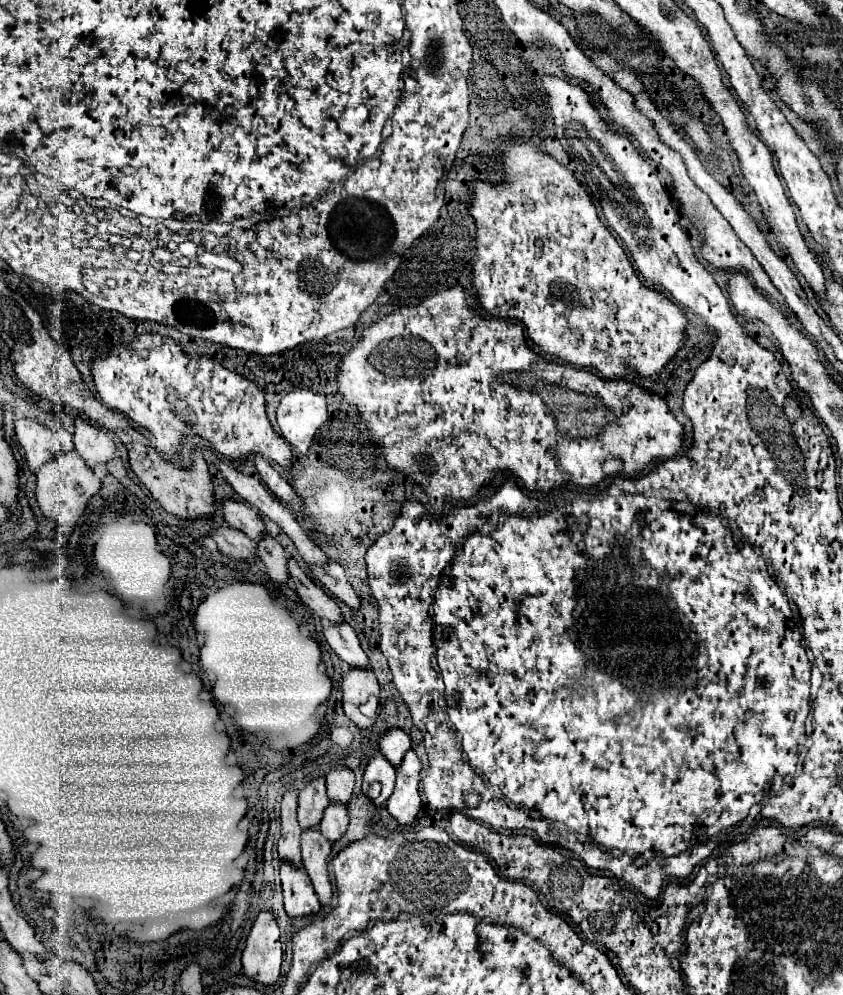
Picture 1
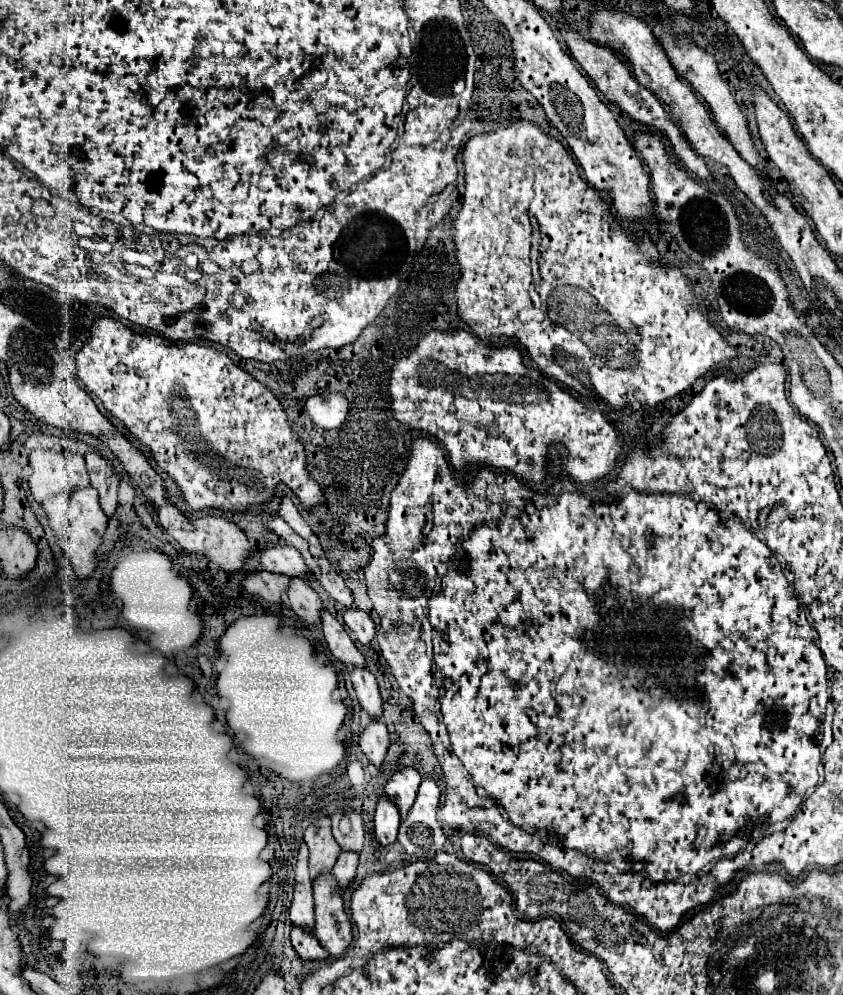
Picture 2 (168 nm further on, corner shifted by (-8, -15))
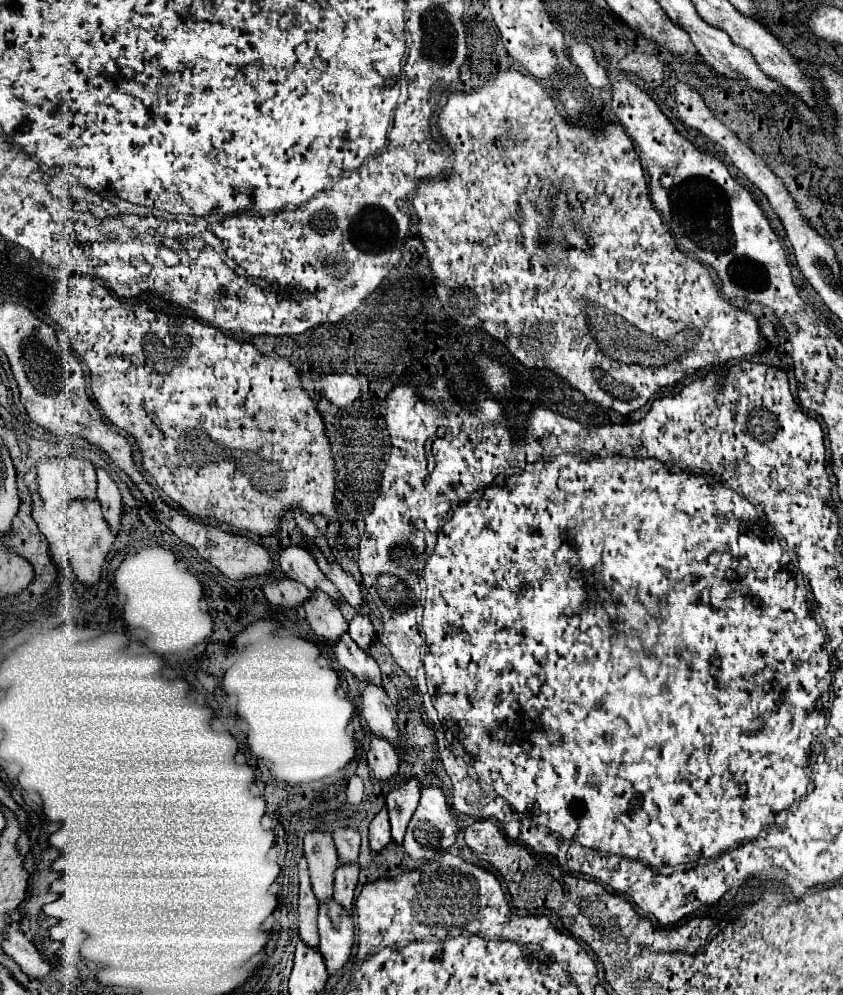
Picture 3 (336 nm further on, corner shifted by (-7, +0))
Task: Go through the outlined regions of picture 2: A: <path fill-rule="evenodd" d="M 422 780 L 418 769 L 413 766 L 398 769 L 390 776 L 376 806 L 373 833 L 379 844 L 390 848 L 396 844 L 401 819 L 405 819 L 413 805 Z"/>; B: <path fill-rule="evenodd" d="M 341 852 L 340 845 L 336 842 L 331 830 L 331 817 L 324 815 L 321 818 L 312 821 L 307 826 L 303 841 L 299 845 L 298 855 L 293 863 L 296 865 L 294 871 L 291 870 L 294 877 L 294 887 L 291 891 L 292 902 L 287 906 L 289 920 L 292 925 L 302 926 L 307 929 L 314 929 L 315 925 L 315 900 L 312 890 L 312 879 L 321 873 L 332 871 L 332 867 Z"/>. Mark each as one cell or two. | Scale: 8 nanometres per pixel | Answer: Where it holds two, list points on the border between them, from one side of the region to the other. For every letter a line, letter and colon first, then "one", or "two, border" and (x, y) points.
A: two, border (384, 793), (395, 805), (401, 818)
B: two, border (303, 840), (308, 849), (308, 875), (311, 879)

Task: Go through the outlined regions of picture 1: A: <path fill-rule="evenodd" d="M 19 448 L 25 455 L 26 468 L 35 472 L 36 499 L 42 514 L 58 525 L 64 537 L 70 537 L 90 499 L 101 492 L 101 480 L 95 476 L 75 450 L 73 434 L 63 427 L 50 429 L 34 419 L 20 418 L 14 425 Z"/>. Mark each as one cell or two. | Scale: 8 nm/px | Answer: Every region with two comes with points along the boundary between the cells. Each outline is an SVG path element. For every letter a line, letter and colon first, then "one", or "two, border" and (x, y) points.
A: two, border (74, 450), (63, 452), (34, 471)

